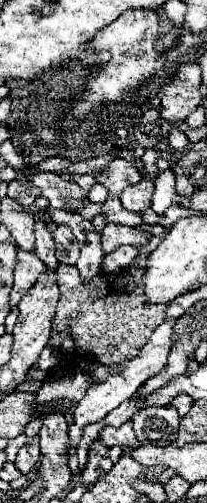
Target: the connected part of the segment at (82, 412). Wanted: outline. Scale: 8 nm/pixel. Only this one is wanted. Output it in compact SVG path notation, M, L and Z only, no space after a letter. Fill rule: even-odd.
M171 318L171 320L163 322L163 324L155 330L155 334L149 338L147 346L143 346L143 350L139 352L139 358L131 358L131 360L123 362L123 372L117 374L117 376L111 376L107 366L95 366L95 362L91 362L91 366L89 366L85 372L91 374L91 376L95 376L95 378L99 378L99 382L93 384L93 386L87 390L85 398L83 398L83 400L77 404L77 408L75 408L75 422L73 422L73 426L69 428L71 448L79 444L81 432L83 432L85 424L91 424L91 422L97 422L97 420L105 418L105 416L107 416L111 410L115 410L121 402L129 400L129 398L139 390L139 386L143 386L149 378L157 376L157 374L167 366L167 356L169 356L169 352L171 352L171 348L173 348L171 342L173 342L173 326L175 326L175 322L177 322L177 318Z

